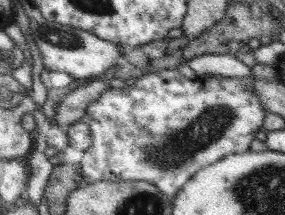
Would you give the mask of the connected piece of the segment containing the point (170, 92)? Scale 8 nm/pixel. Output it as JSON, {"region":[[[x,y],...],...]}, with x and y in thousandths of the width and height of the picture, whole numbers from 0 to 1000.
{"region":[[[621,321],[516,326],[442,405],[372,423],[305,498],[302,530],[281,549],[316,591],[323,637],[281,753],[298,856],[372,837],[519,842],[568,898],[614,912],[709,781],[804,716],[877,702],[877,670],[898,651],[898,614],[944,530],[891,428],[884,349],[660,367]]]}

